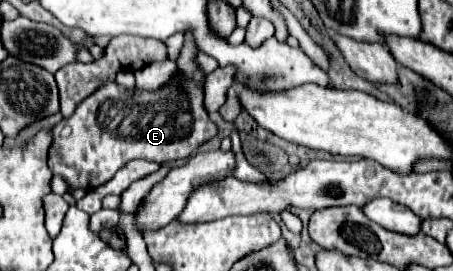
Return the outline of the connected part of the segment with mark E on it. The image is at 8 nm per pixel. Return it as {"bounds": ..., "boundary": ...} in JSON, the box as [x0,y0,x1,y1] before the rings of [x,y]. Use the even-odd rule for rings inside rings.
{"bounds":[49,36,217,192],"boundary":[[[185,36],[183,50],[177,58],[179,76],[173,84],[155,92],[125,90],[107,82],[95,94],[85,98],[75,114],[53,128],[53,146],[49,146],[49,170],[67,182],[67,192],[97,188],[133,158],[155,160],[159,164],[189,158],[201,144],[217,134],[203,106],[205,76],[193,62],[197,48],[191,36]]]}

